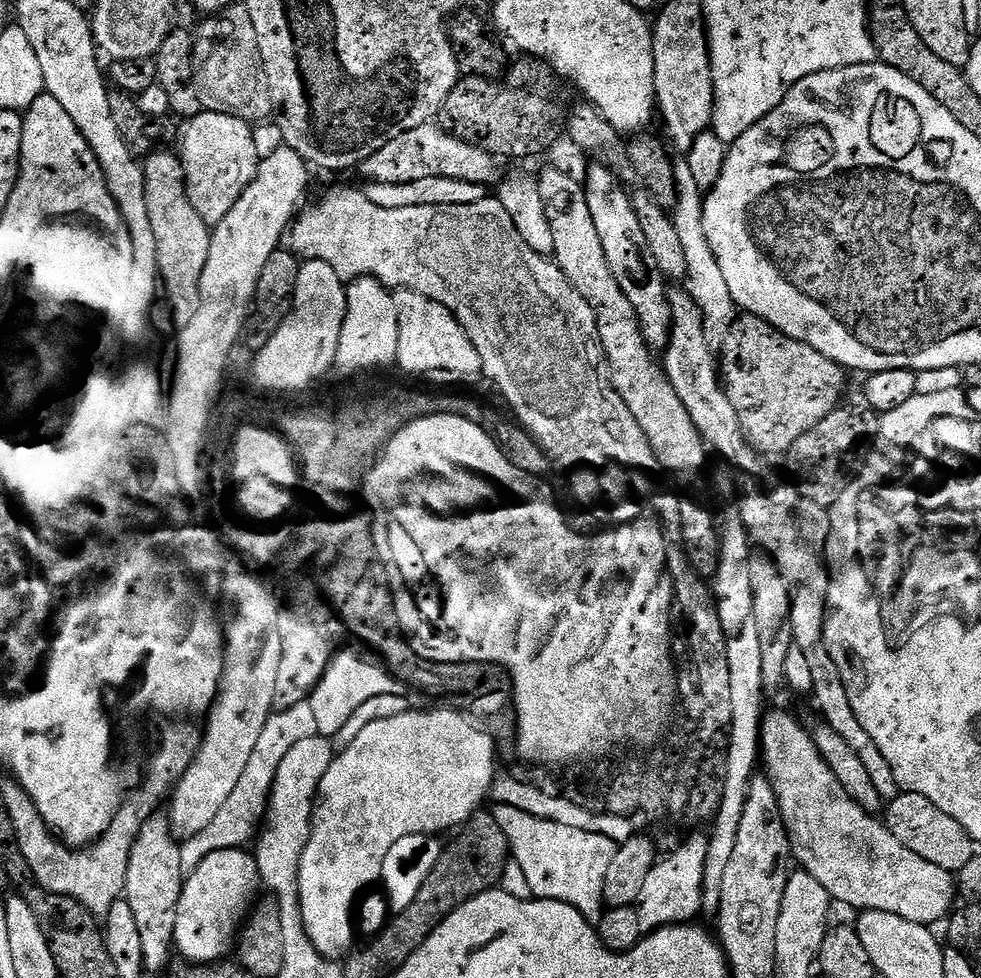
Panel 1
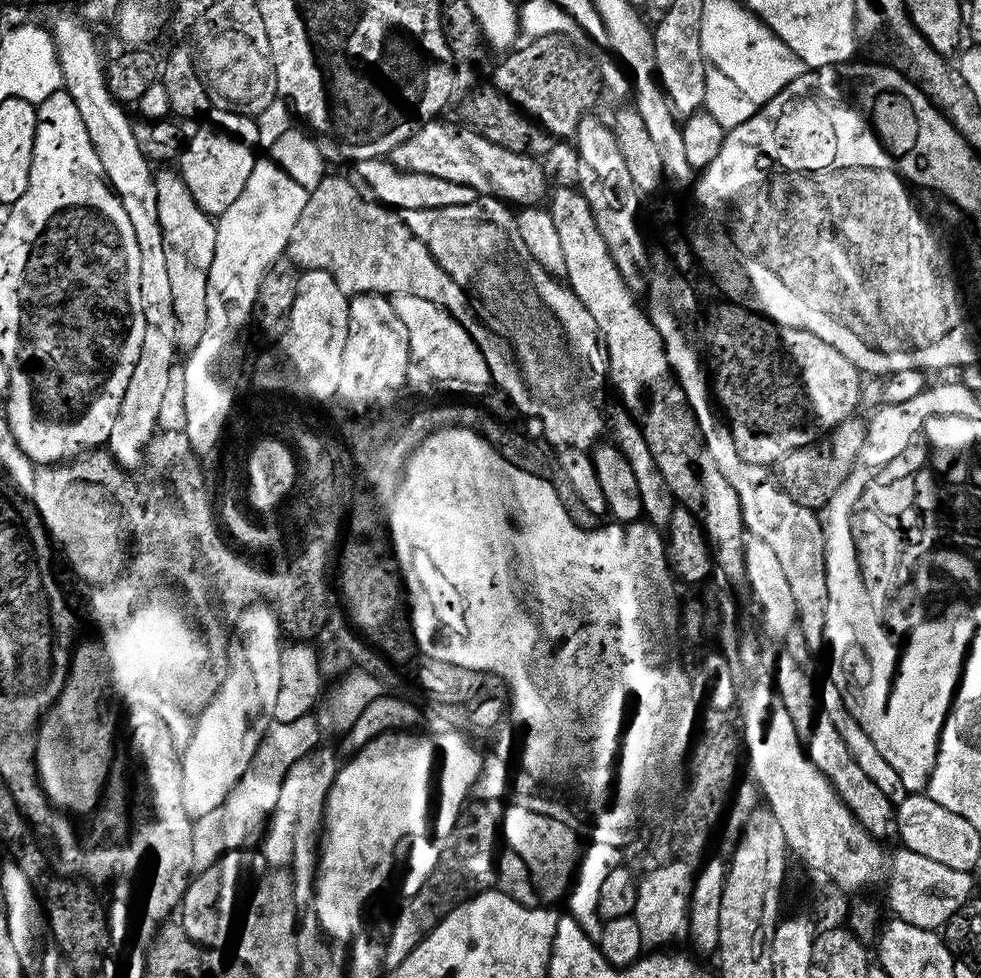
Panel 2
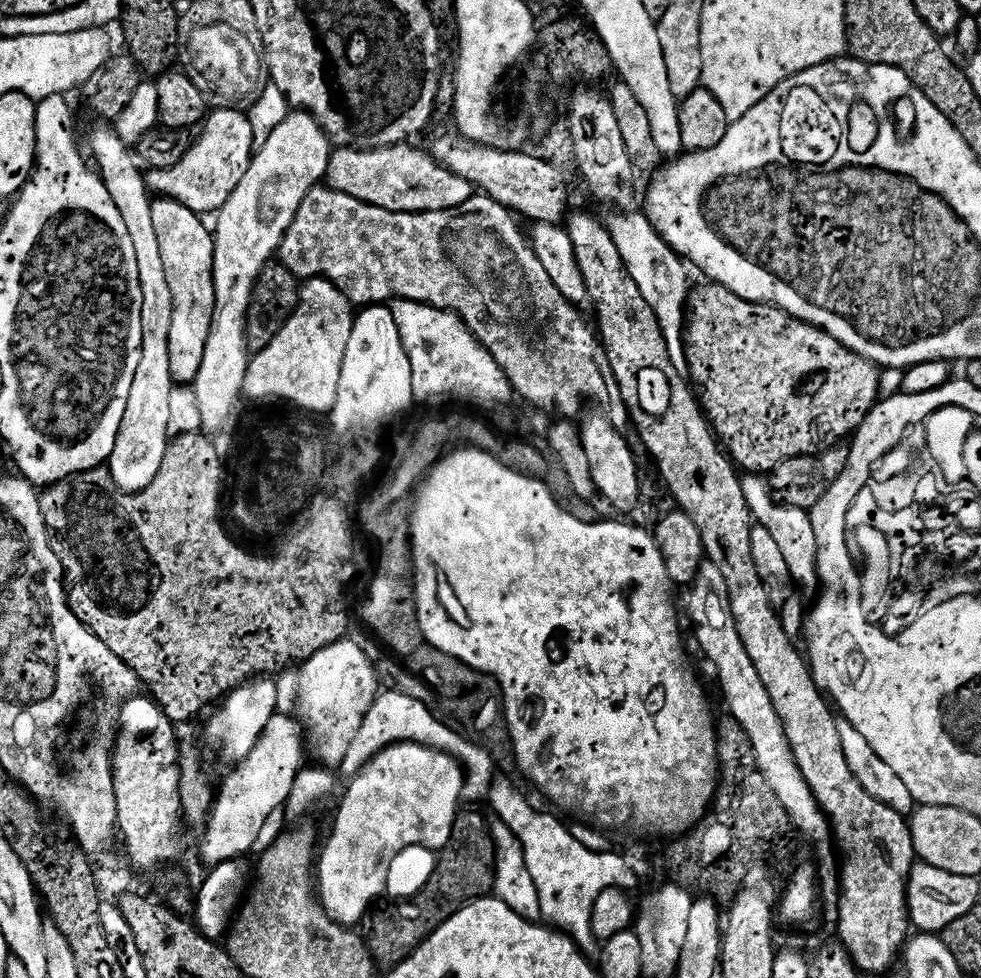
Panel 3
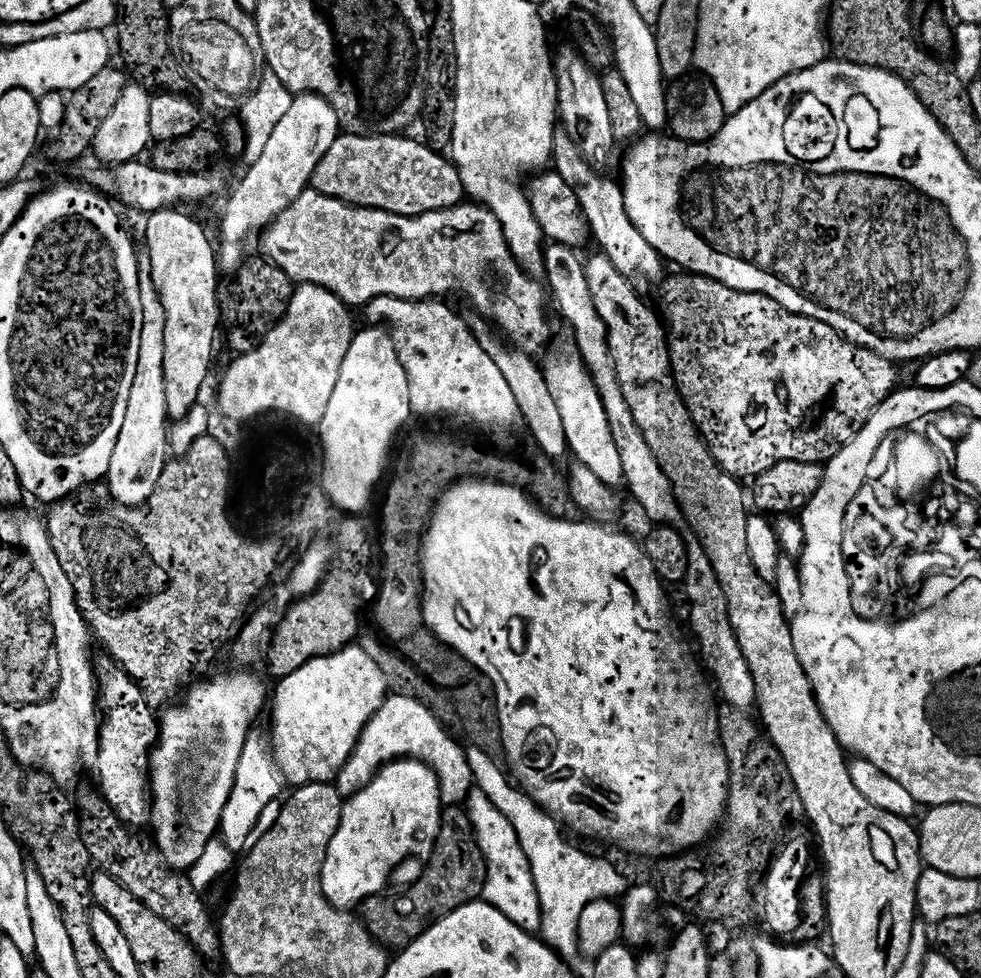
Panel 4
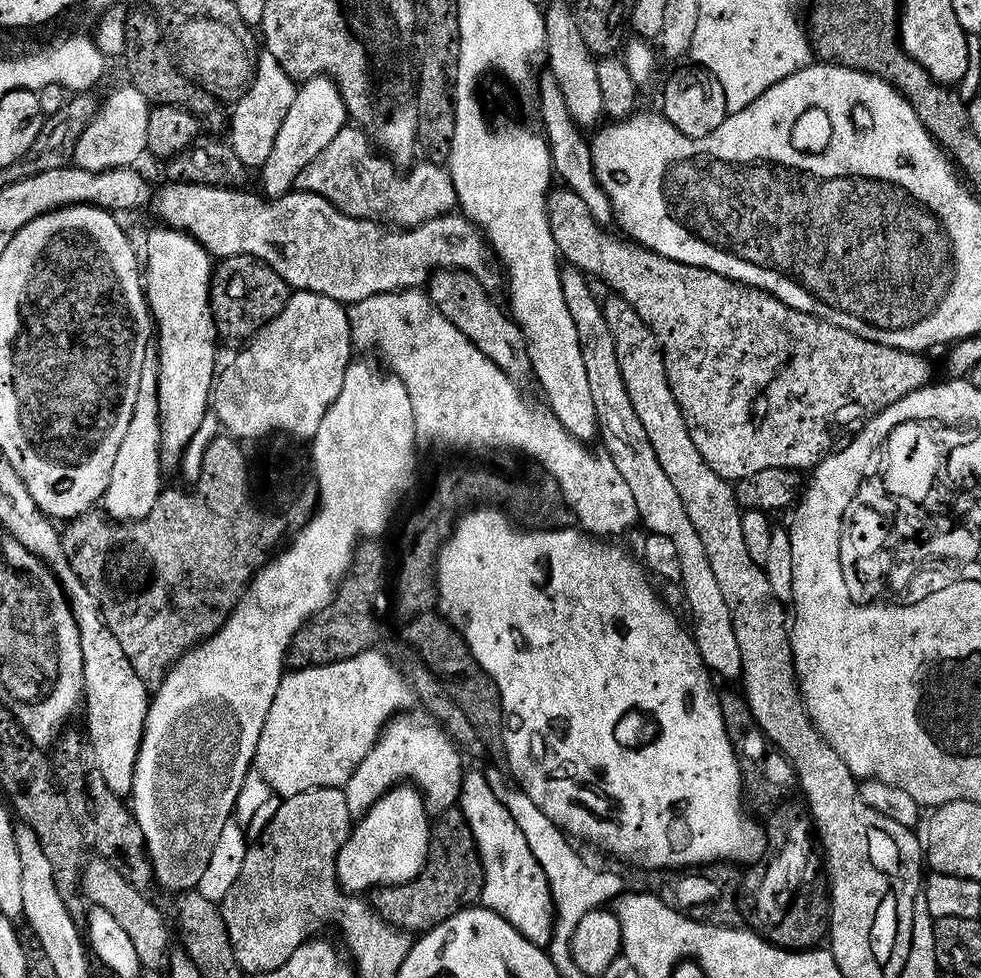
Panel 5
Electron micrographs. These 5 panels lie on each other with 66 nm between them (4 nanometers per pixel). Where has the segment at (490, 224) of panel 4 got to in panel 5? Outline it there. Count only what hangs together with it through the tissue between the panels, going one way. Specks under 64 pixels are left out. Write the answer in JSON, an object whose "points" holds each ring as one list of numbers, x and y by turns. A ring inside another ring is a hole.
{"points":[[179,182,165,185,154,196,161,225,187,232,214,258,252,256,269,264,297,292,322,294,351,306,378,294,423,289,437,270,452,269,477,276,485,288,495,289,494,253,487,235,463,214,439,216,417,228,401,230,348,216,326,198,303,190,269,202,247,196,244,190]]}

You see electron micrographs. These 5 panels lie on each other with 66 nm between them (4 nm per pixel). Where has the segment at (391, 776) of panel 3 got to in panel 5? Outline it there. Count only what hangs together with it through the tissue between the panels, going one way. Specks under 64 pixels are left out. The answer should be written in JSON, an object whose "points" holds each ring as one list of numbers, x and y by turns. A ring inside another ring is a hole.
{"points":[[395,787,373,808,359,817,350,838,342,846,336,859,336,873,341,886,349,894,364,894,367,888,409,884,424,868,420,860,428,861,432,841,433,821,428,820,430,808,420,788]]}

